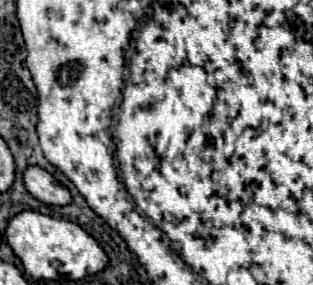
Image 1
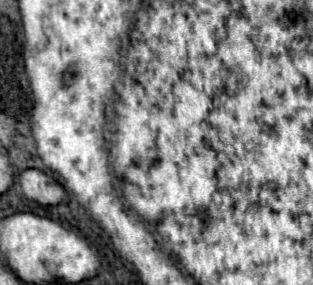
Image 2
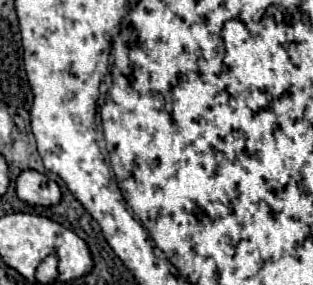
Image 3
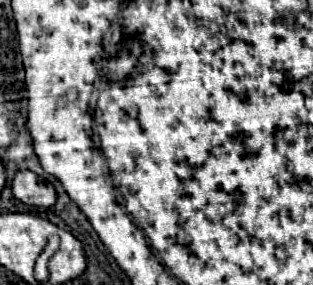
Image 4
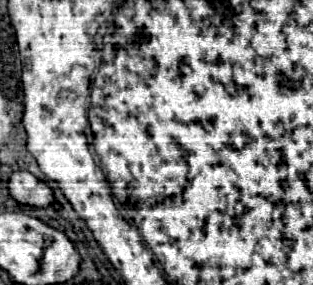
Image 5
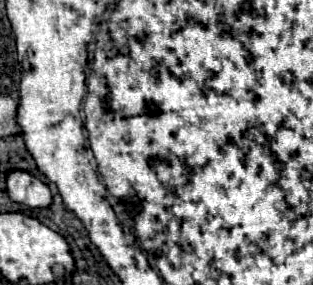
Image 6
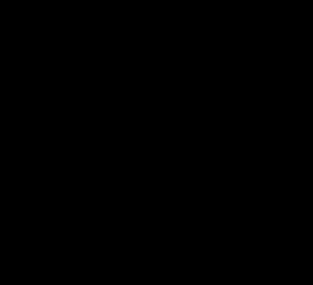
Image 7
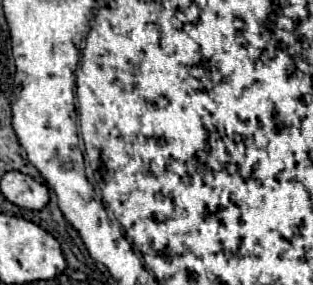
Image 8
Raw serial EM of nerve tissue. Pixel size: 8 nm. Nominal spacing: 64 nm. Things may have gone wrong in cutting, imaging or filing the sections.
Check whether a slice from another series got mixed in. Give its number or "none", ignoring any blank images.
none

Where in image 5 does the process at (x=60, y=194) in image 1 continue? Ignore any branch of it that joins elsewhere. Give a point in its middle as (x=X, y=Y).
(x=26, y=188)

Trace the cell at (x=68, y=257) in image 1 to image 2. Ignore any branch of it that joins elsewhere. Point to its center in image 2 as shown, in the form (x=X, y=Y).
(x=38, y=251)

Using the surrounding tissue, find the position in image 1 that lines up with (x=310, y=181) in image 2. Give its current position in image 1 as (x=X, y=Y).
(x=306, y=179)

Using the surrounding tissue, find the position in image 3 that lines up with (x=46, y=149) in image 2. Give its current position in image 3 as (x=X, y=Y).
(x=47, y=148)

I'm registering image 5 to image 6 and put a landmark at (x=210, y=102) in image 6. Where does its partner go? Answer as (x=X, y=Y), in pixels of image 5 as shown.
(x=210, y=102)

